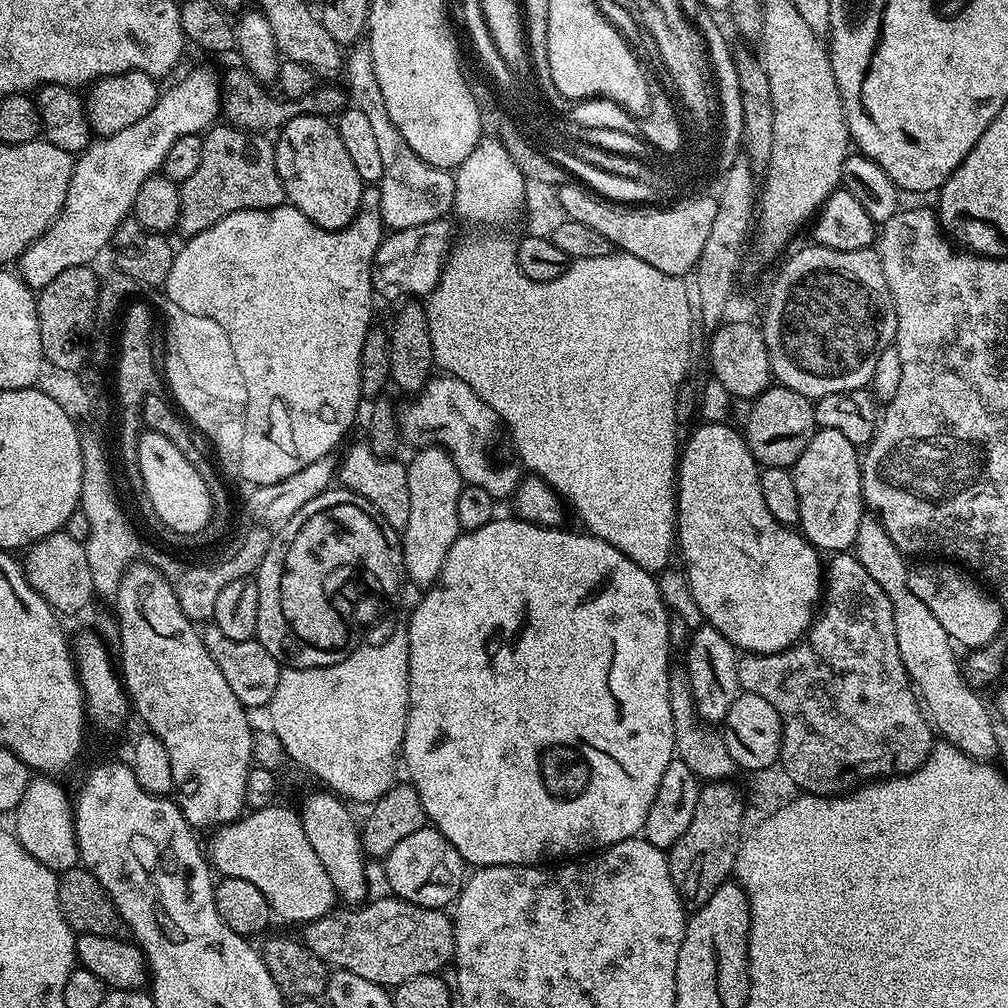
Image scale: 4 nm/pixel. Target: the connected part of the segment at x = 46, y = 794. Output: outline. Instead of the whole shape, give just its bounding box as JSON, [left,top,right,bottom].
[14,774,80,874]

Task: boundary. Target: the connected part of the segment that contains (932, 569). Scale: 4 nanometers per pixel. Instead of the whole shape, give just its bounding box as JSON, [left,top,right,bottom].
[907,561,1005,650]

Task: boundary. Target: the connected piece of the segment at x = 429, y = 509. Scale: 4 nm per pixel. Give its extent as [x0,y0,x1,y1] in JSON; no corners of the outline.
[402,446,462,590]

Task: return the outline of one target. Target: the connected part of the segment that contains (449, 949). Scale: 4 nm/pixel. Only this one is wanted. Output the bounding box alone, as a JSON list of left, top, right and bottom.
[262,894,454,998]

